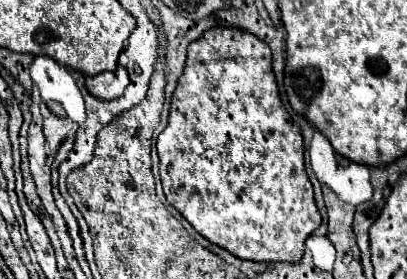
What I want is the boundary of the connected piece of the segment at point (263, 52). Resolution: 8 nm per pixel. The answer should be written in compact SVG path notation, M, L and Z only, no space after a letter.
M214 27L188 47L188 59L172 95L168 127L158 135L159 176L168 203L210 243L240 259L296 263L304 241L320 227L312 183L304 169L300 129L284 109L272 73L270 47L232 27Z

